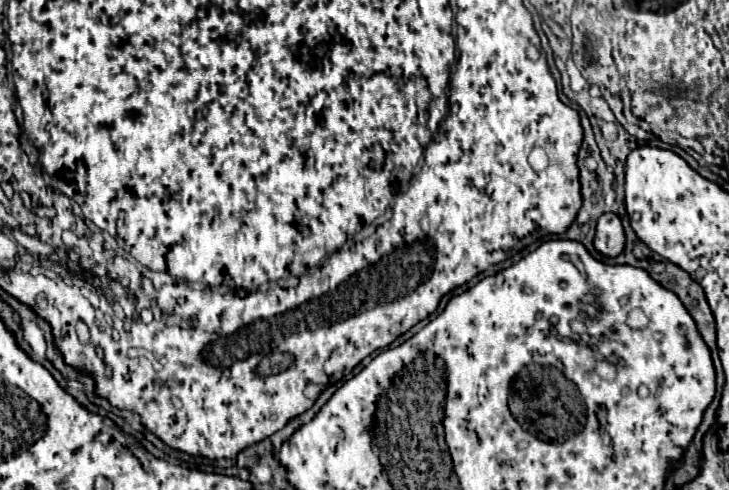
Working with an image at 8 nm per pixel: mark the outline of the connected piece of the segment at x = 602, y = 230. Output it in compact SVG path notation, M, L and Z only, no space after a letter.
M604 213L598 219L598 249L610 249L614 245L624 245L624 229L616 213Z

